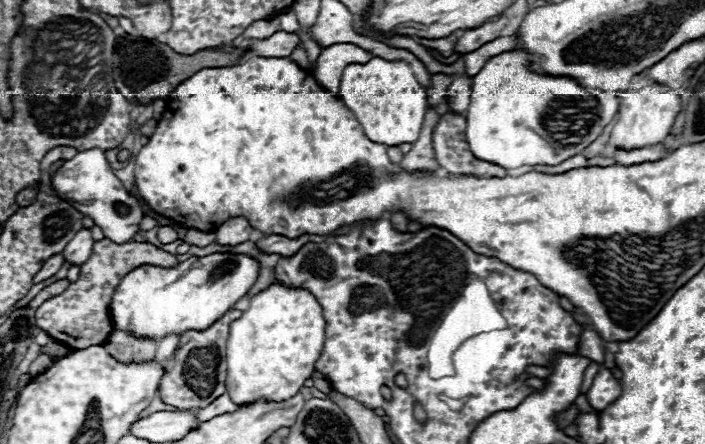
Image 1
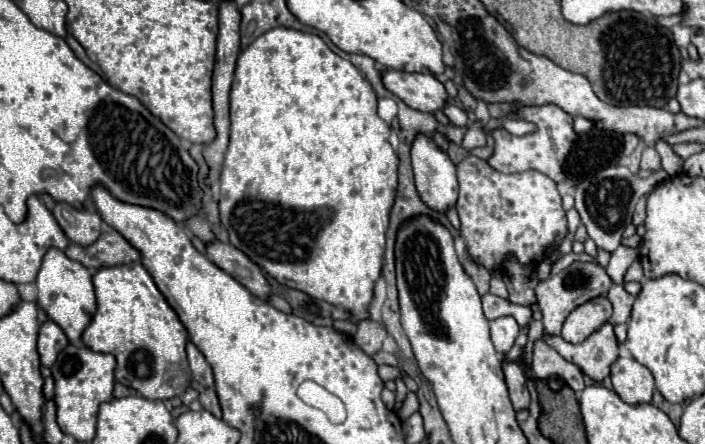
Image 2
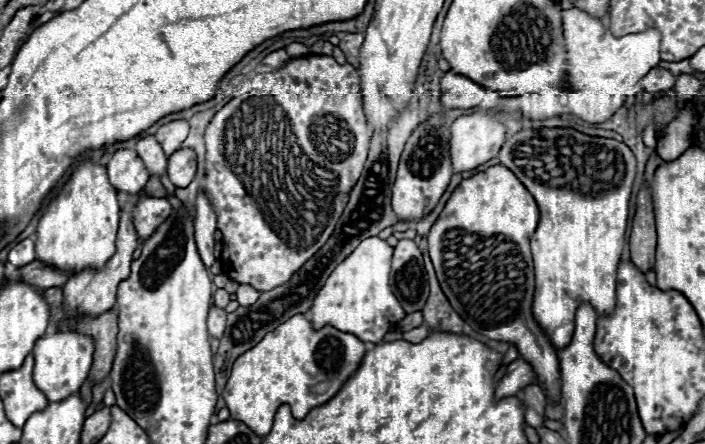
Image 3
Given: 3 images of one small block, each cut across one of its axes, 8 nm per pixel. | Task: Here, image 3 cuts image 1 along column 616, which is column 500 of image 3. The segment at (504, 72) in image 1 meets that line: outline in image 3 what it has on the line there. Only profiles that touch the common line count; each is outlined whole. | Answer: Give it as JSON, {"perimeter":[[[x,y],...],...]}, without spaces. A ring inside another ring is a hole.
{"perimeter":[[[580,8],[564,10],[562,16],[568,50],[568,90],[558,92],[556,96],[548,96],[548,92],[522,94],[514,102],[502,102],[500,98],[498,112],[512,114],[520,110],[532,120],[546,120],[568,112],[588,122],[604,122],[626,102],[640,78],[660,64],[660,32],[656,28],[638,34],[614,36],[600,18],[590,16]]]}

